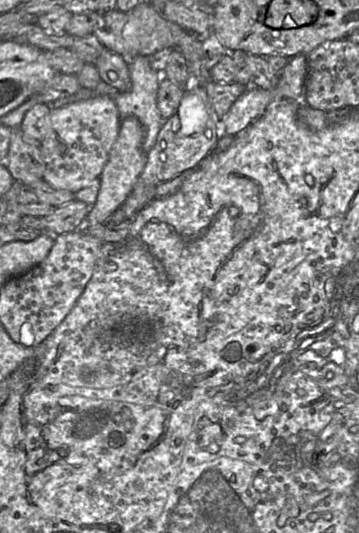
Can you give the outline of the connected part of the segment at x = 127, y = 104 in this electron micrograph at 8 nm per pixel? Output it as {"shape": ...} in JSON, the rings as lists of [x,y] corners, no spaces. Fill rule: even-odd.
{"shape":[[[137,55],[132,59],[127,59],[129,74],[131,78],[131,88],[127,92],[119,92],[116,88],[107,83],[100,83],[95,88],[80,88],[76,93],[54,101],[50,106],[60,108],[78,101],[87,100],[96,96],[108,96],[111,98],[118,109],[120,121],[135,116],[138,118],[144,129],[143,149],[145,152],[150,150],[156,141],[158,133],[163,125],[163,118],[157,106],[157,92],[162,73],[158,73],[150,66],[149,56]]]}

